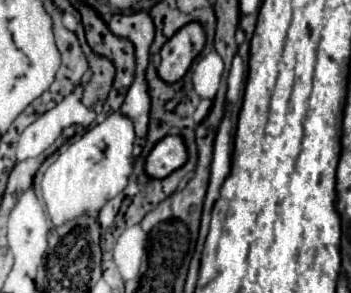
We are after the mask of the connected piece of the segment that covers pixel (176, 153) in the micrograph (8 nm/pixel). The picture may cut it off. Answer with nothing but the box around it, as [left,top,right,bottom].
[145,136,187,178]

